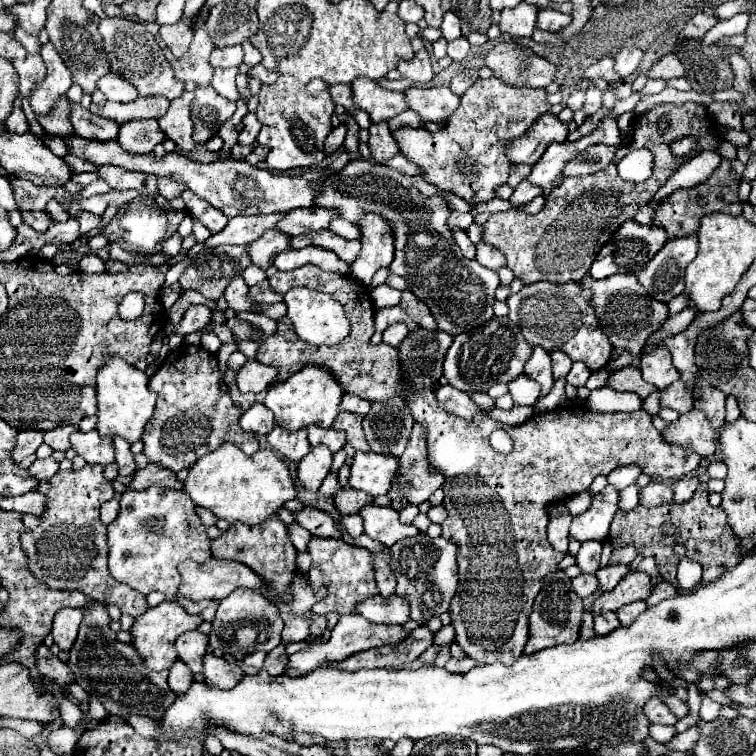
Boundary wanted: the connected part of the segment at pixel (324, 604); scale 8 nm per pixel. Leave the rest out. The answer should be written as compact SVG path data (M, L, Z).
M312 537L310 545L308 545L308 553L312 555L312 567L308 573L308 577L310 577L308 581L314 591L320 591L322 587L326 589L326 597L322 601L314 603L314 607L312 607L312 611L316 615L326 615L326 613L352 615L352 613L356 613L356 603L378 593L372 555L368 549L348 545L342 539Z

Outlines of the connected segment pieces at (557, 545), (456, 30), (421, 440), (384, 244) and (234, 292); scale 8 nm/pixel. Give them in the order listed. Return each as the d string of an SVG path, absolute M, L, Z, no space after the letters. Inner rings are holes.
M572 515L558 517L554 521L549 521L547 529L547 539L552 548L561 553L568 551L569 527L572 522Z
M452 11L444 13L444 23L442 23L440 29L442 29L446 41L454 41L454 39L458 39L462 35L460 33L460 19Z
M418 423L414 425L406 451L400 457L400 473L402 475L394 479L394 485L388 493L392 499L392 509L396 511L410 503L420 505L422 501L428 501L428 497L444 483L444 477L432 469L428 461L424 427Z
M368 213L368 217L360 221L358 229L362 235L360 237L362 249L350 267L352 269L350 275L362 281L364 285L370 285L374 273L392 263L394 257L392 227L388 225L388 221L384 221L384 217L376 217Z
M236 277L230 281L230 285L226 287L226 293L224 293L228 305L234 309L234 311L250 311L250 313L256 313L256 301L248 295L248 285L242 281L242 277Z

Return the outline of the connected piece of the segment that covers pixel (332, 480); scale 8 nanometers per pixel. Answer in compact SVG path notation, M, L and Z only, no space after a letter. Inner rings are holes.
M334 471L326 476L318 492L323 496L332 496L339 488L338 471Z

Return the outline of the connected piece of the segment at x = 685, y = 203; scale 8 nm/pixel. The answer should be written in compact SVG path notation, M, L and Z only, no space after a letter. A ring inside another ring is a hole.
M722 159L720 167L714 171L714 175L692 189L682 189L672 193L664 203L660 203L656 211L654 225L664 227L672 237L684 237L690 233L696 233L700 229L700 219L710 213L730 213L730 215L742 215L742 203L738 199L738 187L740 187L740 177L732 173L732 165L728 159Z

